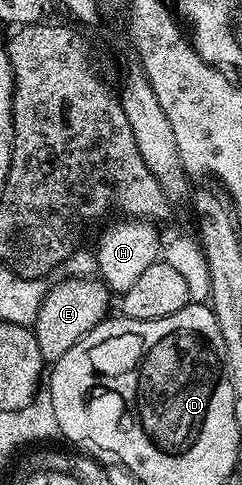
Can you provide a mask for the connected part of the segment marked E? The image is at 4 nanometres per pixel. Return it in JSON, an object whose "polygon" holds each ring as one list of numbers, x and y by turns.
{"polygon":[[69,278,47,291,45,299,38,308,33,331,38,338,38,346,45,356,51,352,56,357,76,344,85,334,108,315,110,289,100,279]]}

